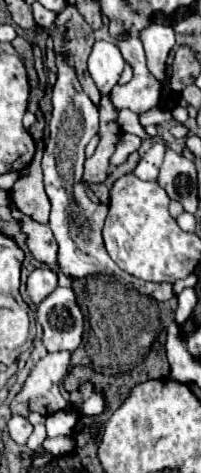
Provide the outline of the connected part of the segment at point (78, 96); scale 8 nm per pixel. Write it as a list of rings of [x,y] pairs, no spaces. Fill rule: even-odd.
[[[56,54],[58,80],[52,88],[52,118],[50,118],[50,136],[46,140],[42,170],[44,170],[44,188],[52,202],[50,228],[58,242],[58,264],[66,276],[84,278],[90,274],[106,274],[118,280],[124,280],[128,288],[136,288],[140,294],[148,294],[156,300],[170,300],[174,296],[172,284],[168,282],[144,282],[140,278],[132,278],[124,270],[120,270],[112,258],[108,256],[102,242],[102,226],[108,214],[106,204],[96,204],[88,198],[86,186],[82,182],[82,164],[84,164],[84,148],[98,132],[98,108],[82,90],[76,68],[68,64],[66,54]]]

